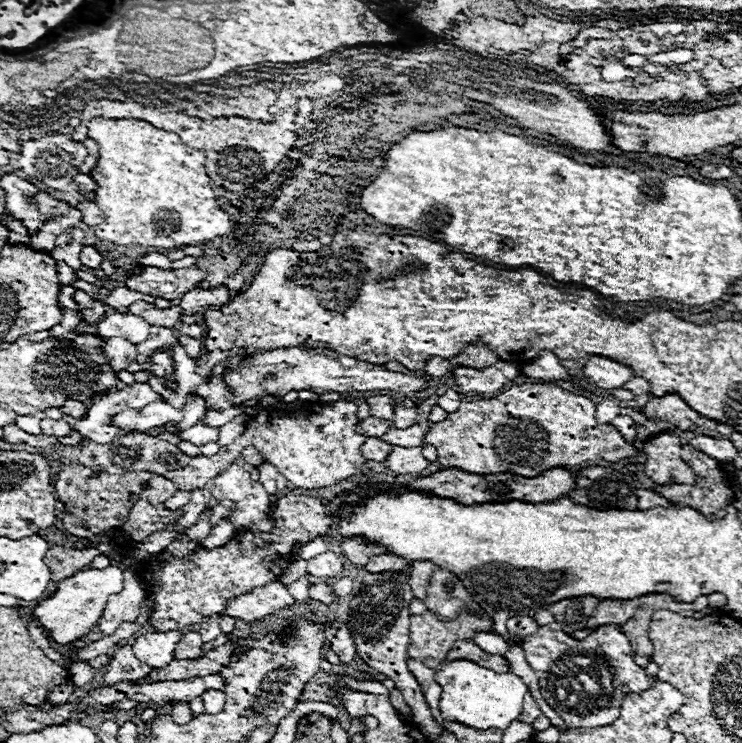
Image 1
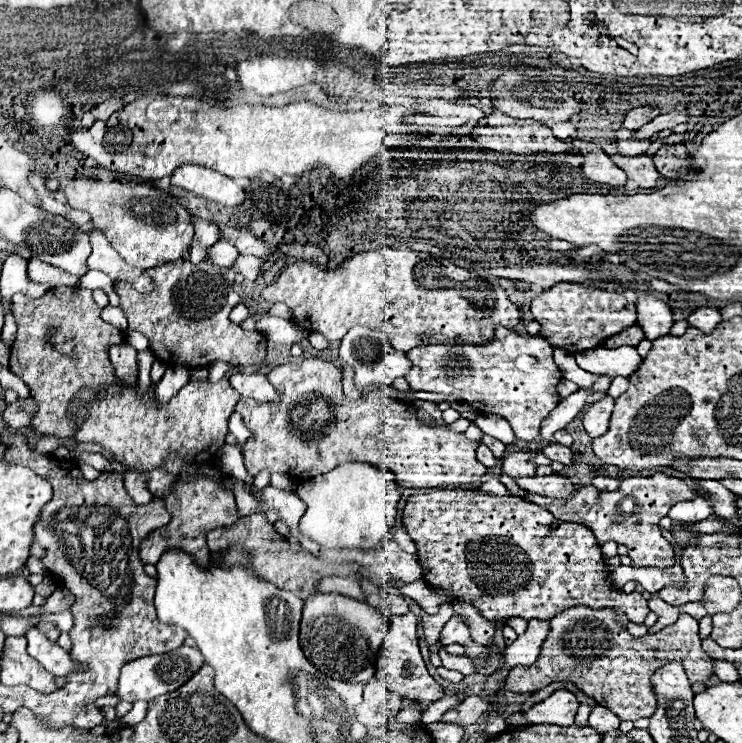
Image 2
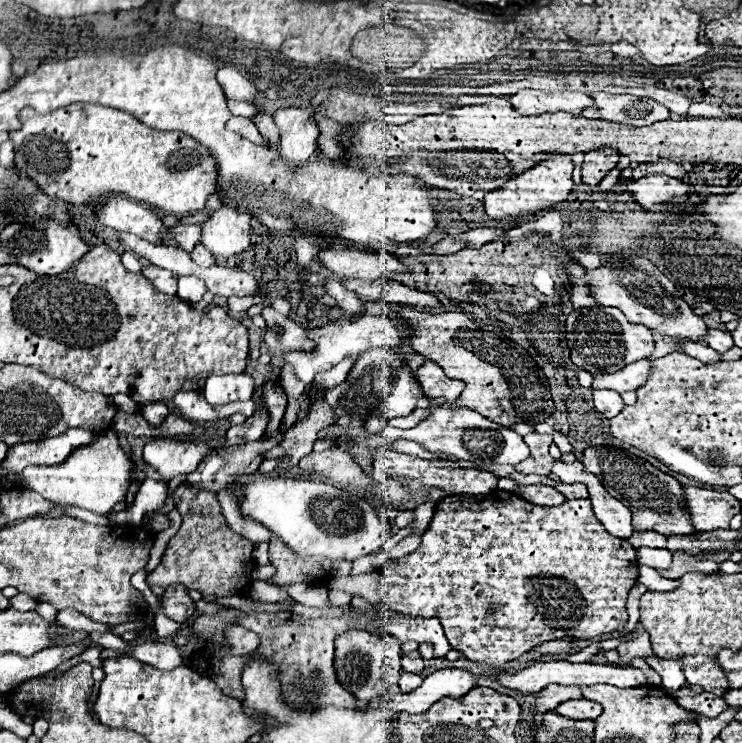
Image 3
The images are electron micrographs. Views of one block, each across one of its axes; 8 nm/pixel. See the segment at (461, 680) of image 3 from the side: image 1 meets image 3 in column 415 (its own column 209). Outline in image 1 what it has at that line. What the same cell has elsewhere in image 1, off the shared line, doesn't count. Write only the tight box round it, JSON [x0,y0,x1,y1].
[202,690,224,712]

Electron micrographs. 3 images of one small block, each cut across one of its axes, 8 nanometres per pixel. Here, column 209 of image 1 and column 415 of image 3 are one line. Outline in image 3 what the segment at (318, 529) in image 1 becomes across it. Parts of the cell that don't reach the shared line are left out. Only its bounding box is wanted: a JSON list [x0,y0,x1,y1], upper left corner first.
[352,490,638,668]

